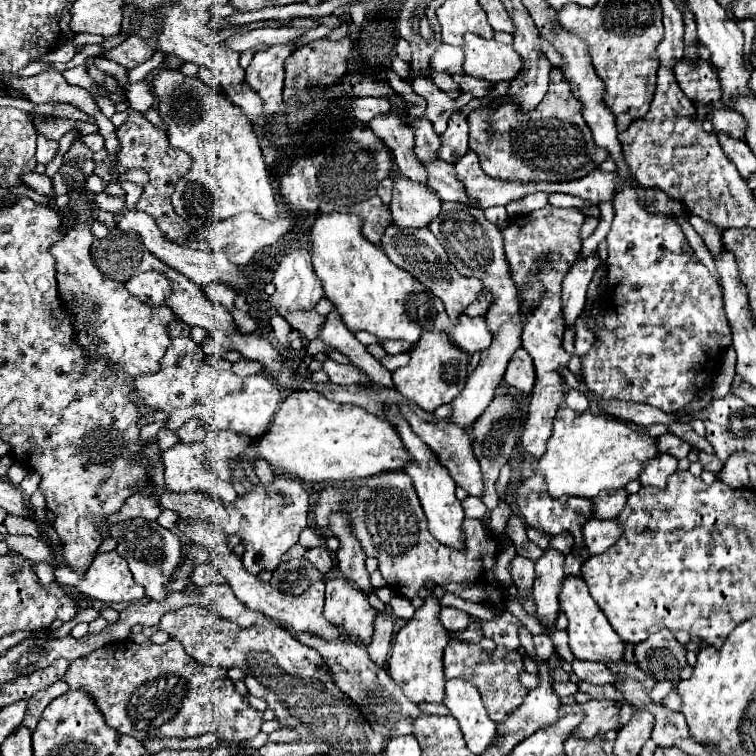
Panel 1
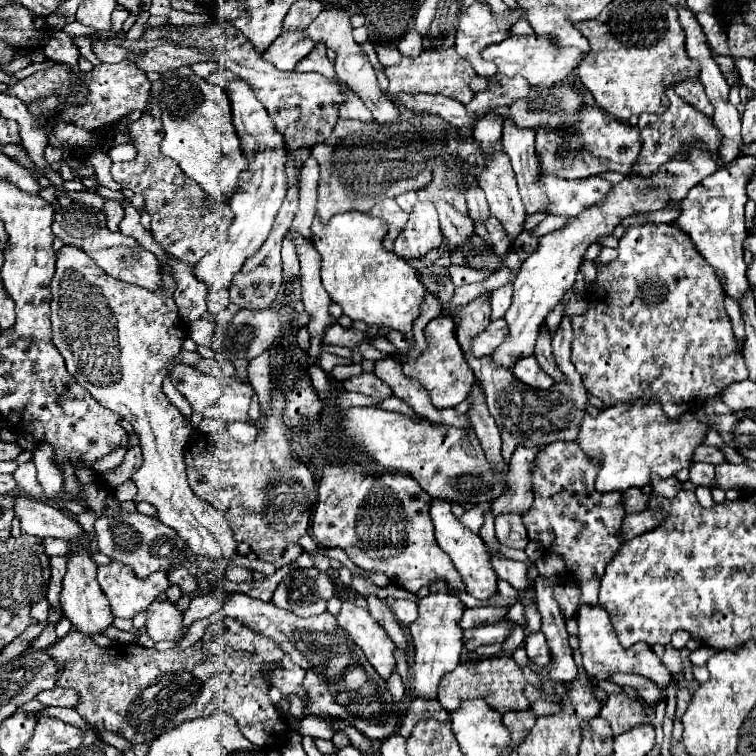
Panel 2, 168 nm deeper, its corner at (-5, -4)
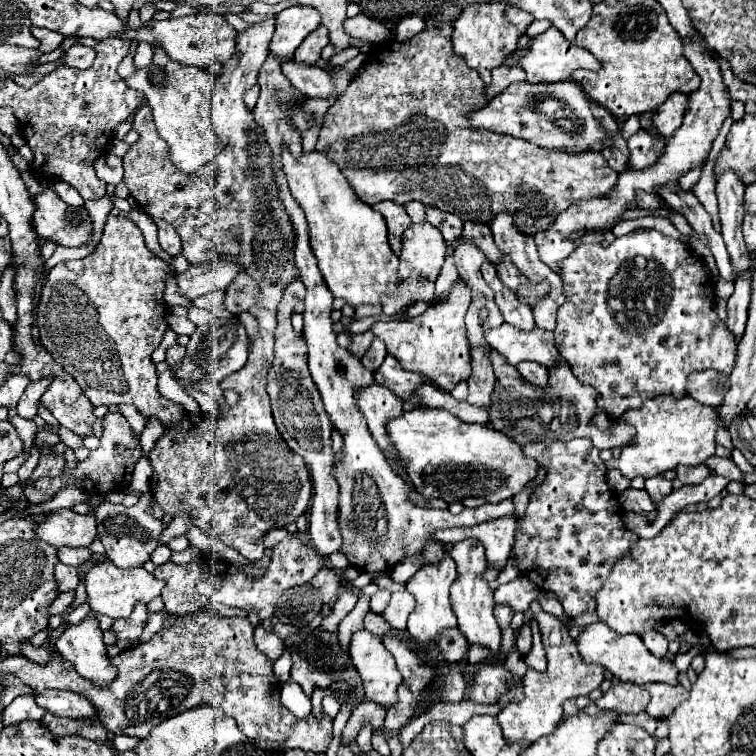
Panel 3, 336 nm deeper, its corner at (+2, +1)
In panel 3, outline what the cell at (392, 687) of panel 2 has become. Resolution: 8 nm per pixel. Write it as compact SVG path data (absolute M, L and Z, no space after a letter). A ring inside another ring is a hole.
M361 702L353 710L347 726L341 732L341 744L345 746L347 742L355 740L355 736L357 736L359 728L363 726L363 722L369 722L375 730L379 730L379 728L383 728L383 720L385 720L385 710L381 706L377 706L373 702Z

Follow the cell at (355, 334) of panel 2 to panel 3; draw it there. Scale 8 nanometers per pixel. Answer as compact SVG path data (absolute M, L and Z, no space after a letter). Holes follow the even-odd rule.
M455 284L447 296L435 300L421 316L409 322L377 322L371 330L387 344L387 352L393 354L401 366L409 372L419 372L429 380L435 380L445 392L451 392L459 380L469 378L471 358L463 316L471 302L471 290L467 284Z

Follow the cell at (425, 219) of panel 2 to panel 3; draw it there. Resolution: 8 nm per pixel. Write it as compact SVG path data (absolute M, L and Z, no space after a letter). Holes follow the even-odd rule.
M429 222L411 224L409 230L403 234L403 250L399 256L399 262L401 262L399 274L403 276L403 284L399 284L399 292L395 292L395 296L383 296L383 304L381 304L383 312L397 314L415 302L431 304L435 300L435 280L441 272L445 252L447 252L447 246L437 228L433 228Z

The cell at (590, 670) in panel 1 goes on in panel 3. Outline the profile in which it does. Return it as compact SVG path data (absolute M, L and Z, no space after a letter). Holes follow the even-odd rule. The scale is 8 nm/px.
M645 684L645 690L651 692L651 702L649 702L649 714L653 718L667 718L683 700L687 700L689 692L679 684L679 686L669 686L669 684Z

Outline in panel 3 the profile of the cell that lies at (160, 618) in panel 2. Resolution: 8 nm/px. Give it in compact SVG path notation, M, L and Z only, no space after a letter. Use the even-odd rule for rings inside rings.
M137 604L127 620L115 620L111 624L111 630L119 640L137 640L143 632L143 624L147 622L147 606Z

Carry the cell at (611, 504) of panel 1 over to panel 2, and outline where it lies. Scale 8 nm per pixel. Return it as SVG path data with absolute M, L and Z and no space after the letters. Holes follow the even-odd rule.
M632 487L632 489L628 489L628 491L622 493L622 505L624 505L624 511L626 513L644 511L646 509L646 501L648 501L648 495L644 495L636 487Z

